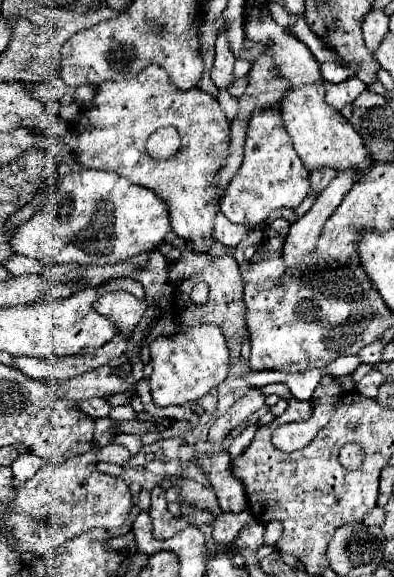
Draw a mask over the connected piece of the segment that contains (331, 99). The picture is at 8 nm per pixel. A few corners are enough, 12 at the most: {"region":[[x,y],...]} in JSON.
{"region":[[359,78],[325,84],[325,102],[341,112],[367,88]]}

